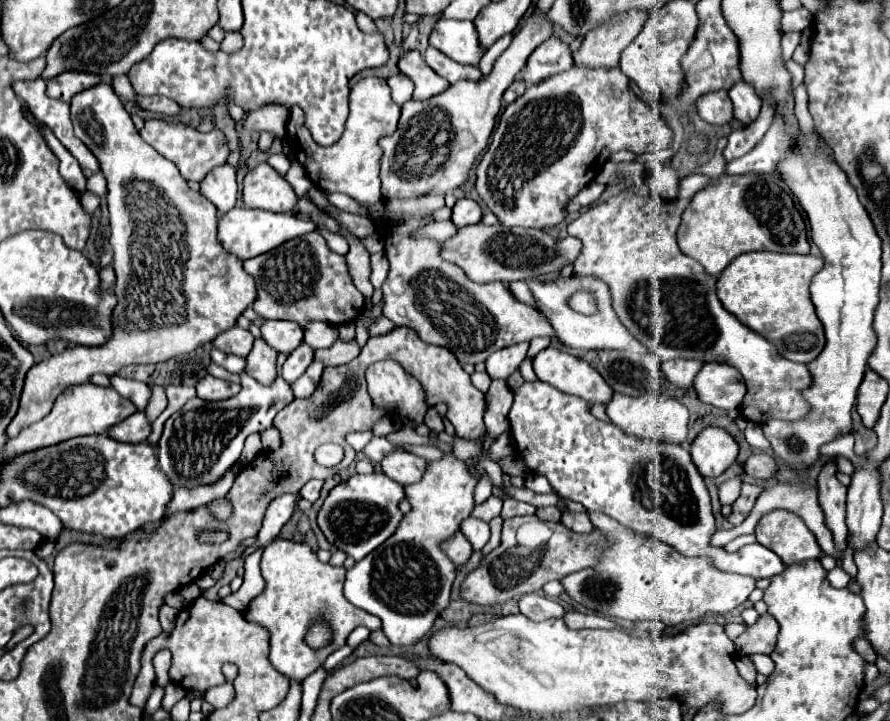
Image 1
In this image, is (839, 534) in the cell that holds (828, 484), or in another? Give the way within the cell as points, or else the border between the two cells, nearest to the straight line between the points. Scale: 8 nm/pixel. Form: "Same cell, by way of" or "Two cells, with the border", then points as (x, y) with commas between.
Same cell, by way of (831, 507)

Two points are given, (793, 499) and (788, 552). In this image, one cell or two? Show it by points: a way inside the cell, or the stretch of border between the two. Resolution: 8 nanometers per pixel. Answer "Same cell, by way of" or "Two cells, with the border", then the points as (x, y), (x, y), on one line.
Two cells, with the border (754, 533), (754, 527), (757, 525), (757, 522), (767, 512), (776, 509), (790, 510), (803, 519), (807, 528), (815, 535), (822, 550)

